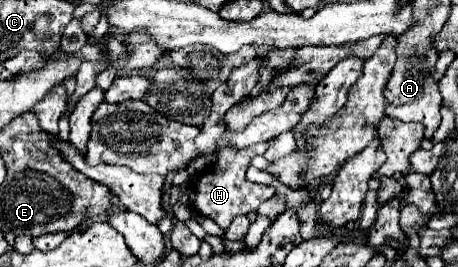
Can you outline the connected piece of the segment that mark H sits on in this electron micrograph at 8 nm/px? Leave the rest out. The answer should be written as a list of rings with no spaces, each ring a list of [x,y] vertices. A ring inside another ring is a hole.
[[[257,143],[257,145],[247,147],[247,149],[221,149],[221,151],[217,151],[219,161],[197,177],[197,199],[195,199],[197,211],[201,215],[213,219],[221,229],[227,231],[233,217],[257,211],[257,207],[263,201],[271,199],[275,195],[273,187],[249,183],[245,179],[245,171],[247,171],[251,159],[255,155],[263,155],[267,151],[267,147],[269,147],[269,143]]]

